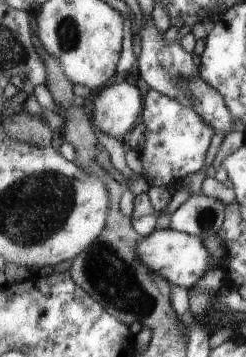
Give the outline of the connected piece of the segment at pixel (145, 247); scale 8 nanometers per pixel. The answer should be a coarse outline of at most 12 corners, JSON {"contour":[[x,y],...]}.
{"contour":[[157,229],[137,260],[192,289],[217,263],[201,237]]}

